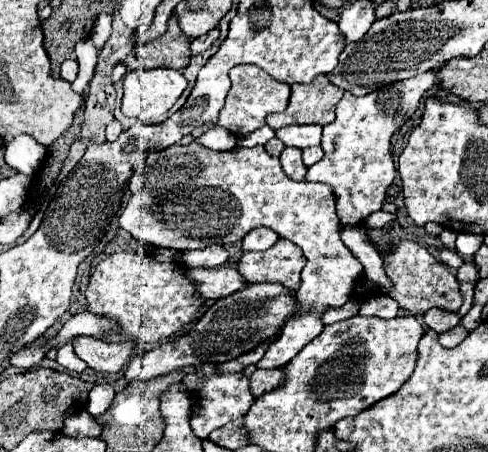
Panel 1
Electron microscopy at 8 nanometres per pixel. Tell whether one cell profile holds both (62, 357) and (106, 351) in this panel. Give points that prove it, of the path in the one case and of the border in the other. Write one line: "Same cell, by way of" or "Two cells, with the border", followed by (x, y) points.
Two cells, with the border (70, 343), (73, 345), (75, 354), (88, 367)

